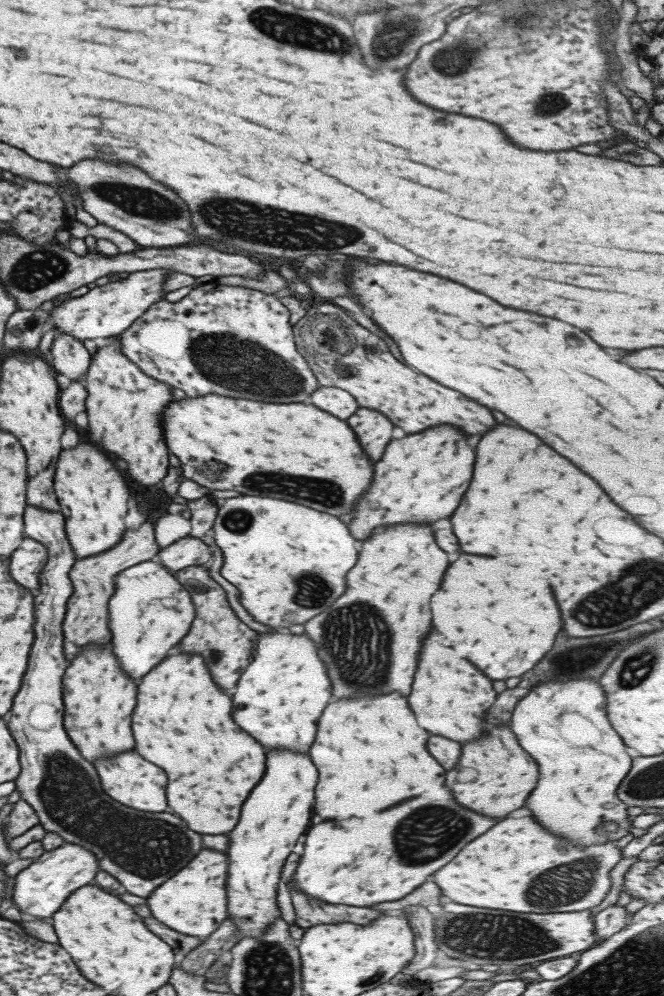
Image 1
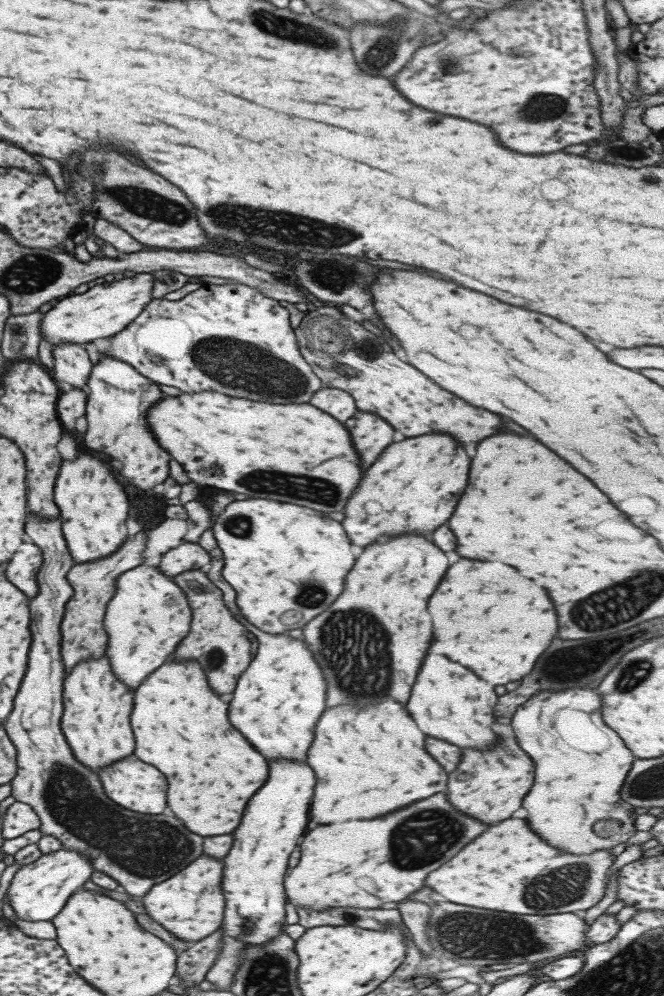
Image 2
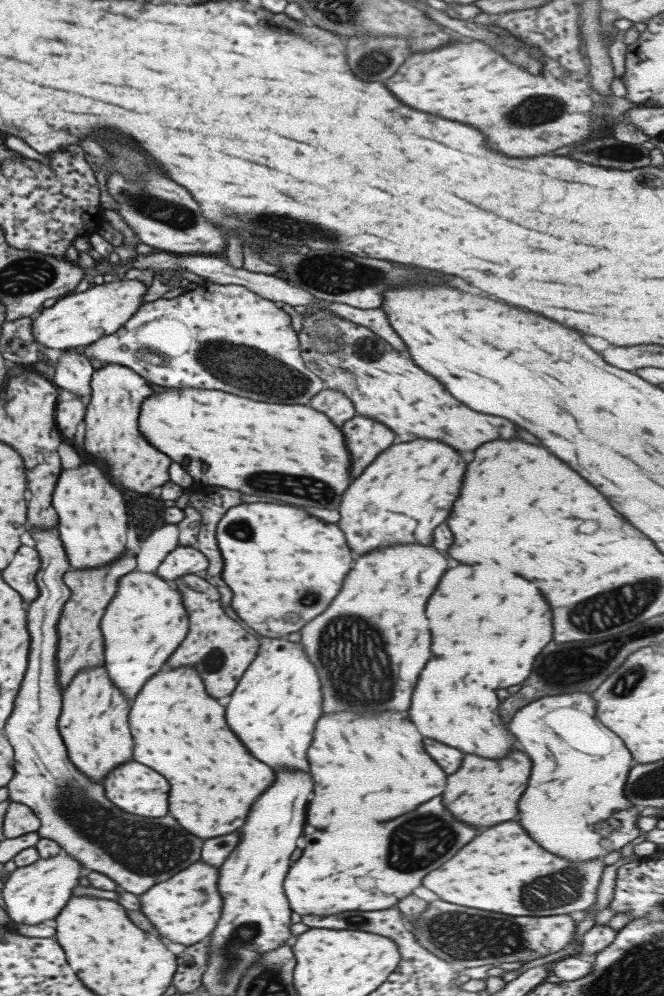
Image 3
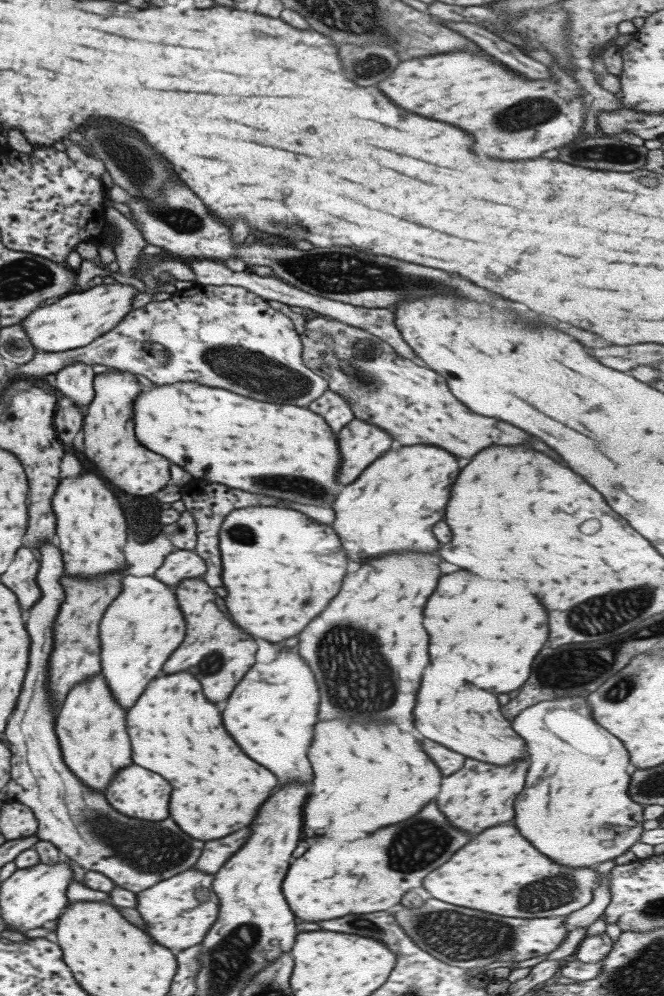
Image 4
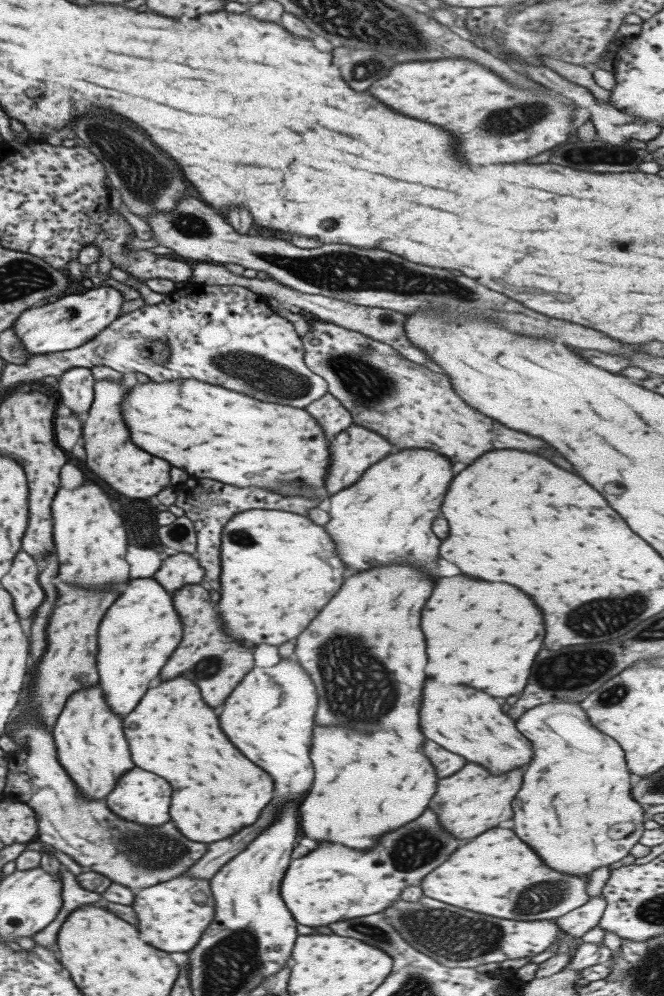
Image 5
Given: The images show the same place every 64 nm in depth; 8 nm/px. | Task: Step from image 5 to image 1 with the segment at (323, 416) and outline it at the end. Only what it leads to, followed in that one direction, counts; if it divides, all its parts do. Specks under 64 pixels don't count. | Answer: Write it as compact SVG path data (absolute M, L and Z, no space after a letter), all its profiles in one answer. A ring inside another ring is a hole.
M320 387L311 394L311 404L319 410L333 414L339 420L345 420L357 410L355 400L344 390L334 387Z

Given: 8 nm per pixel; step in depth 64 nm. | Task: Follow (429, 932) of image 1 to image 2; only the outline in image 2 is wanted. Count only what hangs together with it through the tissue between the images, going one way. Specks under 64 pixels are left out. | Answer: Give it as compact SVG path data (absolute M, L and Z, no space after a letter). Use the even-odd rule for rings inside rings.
M414 900L400 901L396 910L399 912L402 924L412 935L412 942L423 955L431 955L433 948L428 946L426 940L426 923L429 917L430 906Z

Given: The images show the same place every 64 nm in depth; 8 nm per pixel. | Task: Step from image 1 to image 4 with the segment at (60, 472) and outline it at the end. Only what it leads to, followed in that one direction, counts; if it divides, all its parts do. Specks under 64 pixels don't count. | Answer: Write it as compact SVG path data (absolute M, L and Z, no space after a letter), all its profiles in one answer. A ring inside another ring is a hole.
M83 472L75 482L61 480L53 494L51 510L55 518L55 544L63 560L63 575L91 579L127 568L121 552L127 540L125 520L113 492L103 480L91 472Z

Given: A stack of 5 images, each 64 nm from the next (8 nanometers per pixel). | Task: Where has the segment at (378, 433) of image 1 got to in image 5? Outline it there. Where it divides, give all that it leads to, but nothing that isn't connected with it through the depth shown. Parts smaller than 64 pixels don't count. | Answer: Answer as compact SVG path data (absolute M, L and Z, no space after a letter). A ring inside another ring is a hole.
M349 426L349 428L344 428L341 432L338 432L337 436L334 436L333 440L329 442L329 448L331 448L331 464L327 466L325 488L331 495L347 488L347 486L351 486L351 484L355 484L355 481L359 480L359 476L371 464L379 462L391 450L391 446L387 444L387 440L383 436L379 436L371 430L359 428L359 426Z

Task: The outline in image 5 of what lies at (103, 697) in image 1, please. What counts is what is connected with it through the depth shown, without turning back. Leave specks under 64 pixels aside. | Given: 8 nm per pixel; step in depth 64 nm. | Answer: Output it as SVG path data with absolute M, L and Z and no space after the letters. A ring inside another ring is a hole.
M98 683L69 695L51 728L59 766L79 788L79 794L93 800L105 798L115 786L117 778L129 768L133 768L127 742L121 732L121 720L103 702L101 688L97 686Z

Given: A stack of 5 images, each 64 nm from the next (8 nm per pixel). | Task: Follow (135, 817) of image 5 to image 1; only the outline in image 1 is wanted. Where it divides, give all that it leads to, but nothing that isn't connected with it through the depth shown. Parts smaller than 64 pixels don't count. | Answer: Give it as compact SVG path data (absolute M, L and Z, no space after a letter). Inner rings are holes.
M133 750L123 752L119 756L105 756L101 760L92 763L103 792L117 800L123 806L141 810L141 812L163 812L167 808L165 804L165 774L155 764L145 762L141 756L137 756Z

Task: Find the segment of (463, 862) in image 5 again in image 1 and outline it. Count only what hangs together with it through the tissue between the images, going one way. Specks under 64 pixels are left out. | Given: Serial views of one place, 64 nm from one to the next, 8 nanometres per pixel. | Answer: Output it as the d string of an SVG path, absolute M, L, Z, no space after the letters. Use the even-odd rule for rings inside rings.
M531 816L503 818L477 842L465 844L439 872L433 872L431 882L443 896L465 906L523 914L588 911L597 907L609 891L609 871L620 858L621 850L613 840L573 848L547 834Z

